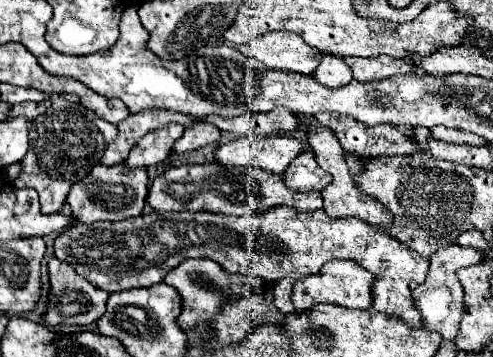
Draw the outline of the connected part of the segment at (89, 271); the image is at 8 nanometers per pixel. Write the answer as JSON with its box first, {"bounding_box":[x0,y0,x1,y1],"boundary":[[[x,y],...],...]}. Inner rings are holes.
{"bounding_box":[55,207,429,329],"boundary":[[[271,207],[265,213],[255,213],[255,215],[219,215],[219,213],[149,213],[149,215],[139,215],[135,219],[125,219],[117,223],[109,221],[97,221],[91,225],[71,225],[67,231],[61,231],[59,237],[55,239],[55,257],[69,263],[83,275],[89,283],[95,287],[113,293],[113,291],[123,291],[123,289],[133,289],[133,287],[149,287],[153,283],[161,283],[165,273],[177,267],[183,259],[189,257],[207,257],[215,263],[219,263],[225,271],[229,273],[245,273],[245,275],[257,275],[267,281],[279,281],[285,277],[291,279],[305,279],[309,275],[319,273],[319,269],[325,265],[325,261],[331,259],[349,259],[365,267],[367,271],[373,273],[375,283],[373,283],[373,305],[371,309],[377,309],[381,313],[387,313],[389,317],[401,319],[405,325],[417,329],[421,327],[421,315],[413,307],[411,291],[425,281],[427,269],[429,269],[429,259],[421,257],[417,251],[411,251],[405,243],[381,233],[377,227],[371,227],[369,223],[355,219],[355,217],[343,217],[343,219],[331,219],[323,209],[301,213],[293,207]]]}

